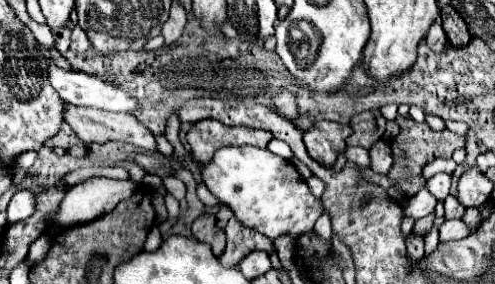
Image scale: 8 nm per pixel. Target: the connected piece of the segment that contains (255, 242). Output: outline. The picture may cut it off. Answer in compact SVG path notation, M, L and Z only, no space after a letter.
M224 204L218 206L216 224L218 224L218 228L222 228L226 232L226 250L220 256L220 264L226 268L238 266L240 258L244 258L246 254L250 254L254 250L264 250L268 254L272 254L276 250L274 242L268 236L244 226L234 216L234 212Z

